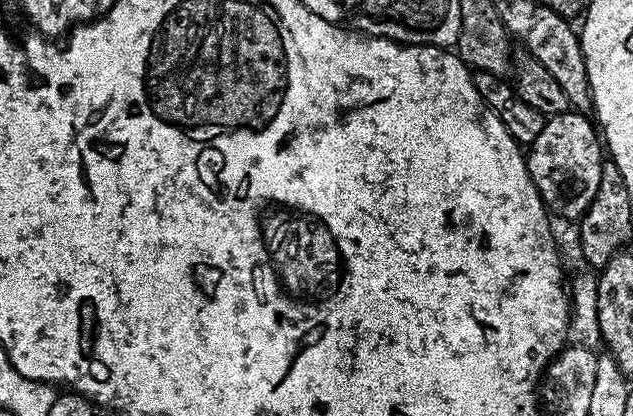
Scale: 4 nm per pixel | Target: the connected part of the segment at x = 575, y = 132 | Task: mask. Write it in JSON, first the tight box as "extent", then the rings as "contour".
{"extent":[525,110,604,221],"contour":[[[577,110],[549,117],[536,142],[529,144],[525,158],[528,174],[546,204],[547,213],[562,220],[581,221],[592,198],[596,198],[604,163],[604,144],[591,117]]]}

